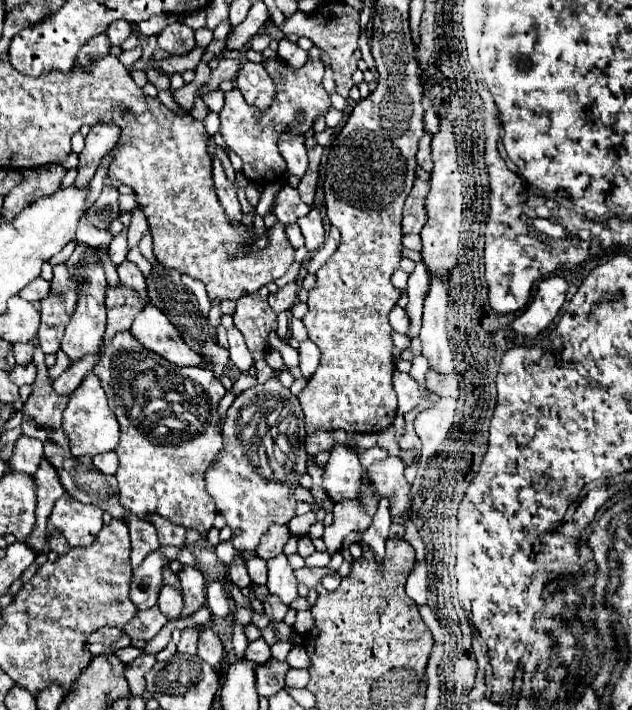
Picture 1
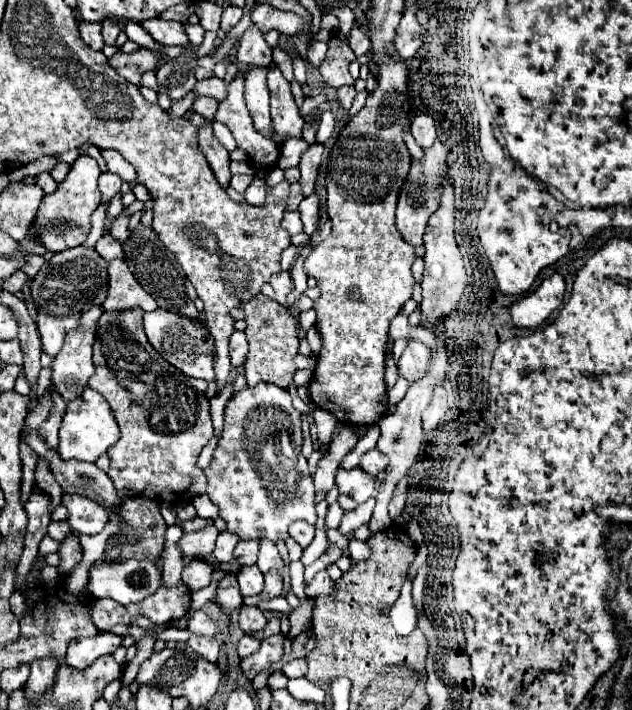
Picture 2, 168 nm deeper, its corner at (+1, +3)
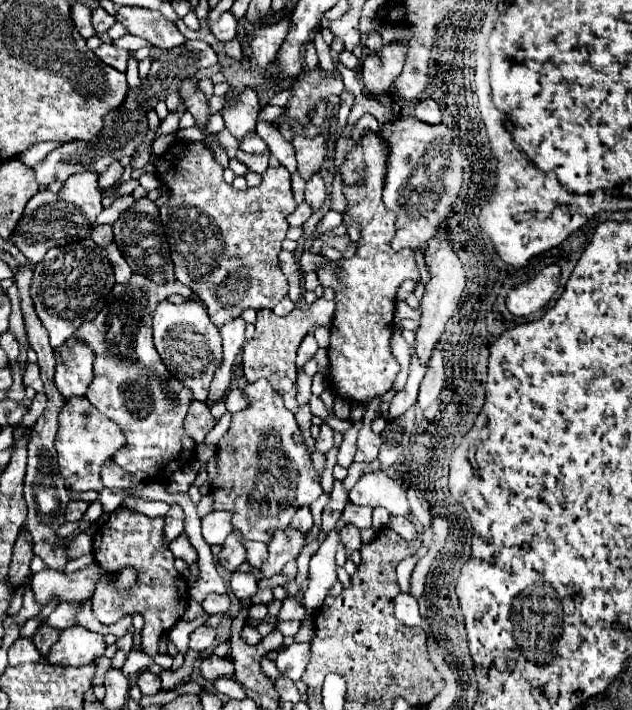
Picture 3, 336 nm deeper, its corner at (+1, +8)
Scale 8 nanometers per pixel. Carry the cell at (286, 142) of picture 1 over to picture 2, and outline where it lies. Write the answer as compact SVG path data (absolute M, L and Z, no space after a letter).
M279 68L269 70L267 86L271 90L271 124L277 132L277 138L283 142L289 138L301 138L305 120L301 118L299 108L295 106L291 84L283 78Z

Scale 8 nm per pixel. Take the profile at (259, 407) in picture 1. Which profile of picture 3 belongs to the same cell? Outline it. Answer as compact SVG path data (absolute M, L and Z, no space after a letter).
M267 379L249 383L243 391L249 397L251 405L233 415L229 431L223 435L221 443L217 445L219 473L217 473L215 481L211 483L213 509L235 511L233 525L235 525L235 529L239 529L243 533L245 539L269 543L273 537L273 529L289 527L291 515L295 515L295 511L299 507L313 503L323 493L323 489L319 485L317 471L315 471L311 455L307 451L303 431L297 425L293 413L285 411L281 395L277 395L277 391L273 391L273 387L267 383Z

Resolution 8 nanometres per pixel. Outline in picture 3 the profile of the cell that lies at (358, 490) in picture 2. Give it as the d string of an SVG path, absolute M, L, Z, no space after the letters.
M373 471L363 475L357 485L349 491L349 501L355 505L367 507L383 507L391 515L410 514L409 503L405 497L405 489L393 481L385 471Z

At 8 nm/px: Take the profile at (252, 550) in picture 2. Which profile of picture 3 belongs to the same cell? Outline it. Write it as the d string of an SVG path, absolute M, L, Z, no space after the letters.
M233 531L221 545L221 551L217 555L217 563L221 563L227 571L237 571L241 563L245 563L245 549L241 545L241 533Z

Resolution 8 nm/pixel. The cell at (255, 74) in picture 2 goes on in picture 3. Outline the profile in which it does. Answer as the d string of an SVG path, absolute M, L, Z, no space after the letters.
M257 121L257 135L267 143L271 155L285 167L289 169L291 173L295 173L295 167L297 167L297 161L295 161L295 151L293 151L293 145L289 141L283 139L283 135L271 127L271 123L267 121Z

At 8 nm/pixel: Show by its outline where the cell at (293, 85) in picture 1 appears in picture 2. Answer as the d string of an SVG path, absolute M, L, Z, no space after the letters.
M235 78L227 86L227 96L219 102L215 120L223 122L231 130L237 146L247 152L249 162L257 172L267 174L271 168L275 168L279 158L279 144L271 136L261 136L253 128L243 98L243 78Z

